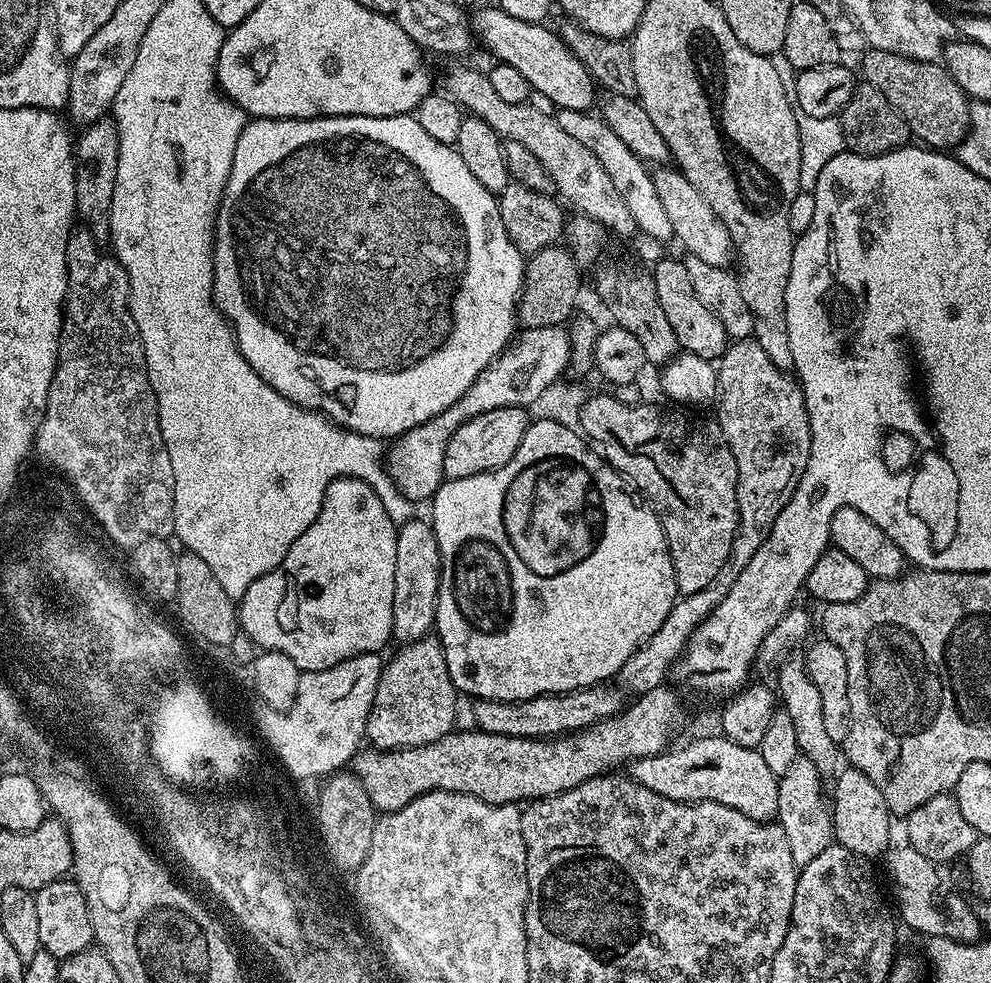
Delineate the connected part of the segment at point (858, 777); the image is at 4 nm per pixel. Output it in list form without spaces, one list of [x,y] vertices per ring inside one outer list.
[[[851,766],[841,767],[834,783],[836,785],[830,788],[830,807],[835,843],[861,858],[880,856],[884,851],[887,853],[888,843],[892,840],[894,817],[886,806],[886,798],[882,798],[882,790],[878,790],[878,786],[874,786],[862,770]]]

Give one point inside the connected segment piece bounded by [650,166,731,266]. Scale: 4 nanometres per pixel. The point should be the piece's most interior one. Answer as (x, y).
(703, 235)

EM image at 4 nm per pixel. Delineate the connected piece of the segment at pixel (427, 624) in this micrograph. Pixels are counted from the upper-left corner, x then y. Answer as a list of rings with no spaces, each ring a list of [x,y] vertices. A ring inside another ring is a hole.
[[[409,518],[396,533],[394,562],[394,622],[392,635],[400,642],[427,637],[436,623],[436,594],[440,591],[440,547],[427,519]]]

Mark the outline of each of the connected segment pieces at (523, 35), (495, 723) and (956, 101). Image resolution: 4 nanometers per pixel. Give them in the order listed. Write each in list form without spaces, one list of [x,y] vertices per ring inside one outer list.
[[[498,6],[480,8],[470,16],[470,28],[475,39],[477,36],[496,55],[499,63],[514,66],[514,70],[521,72],[533,93],[541,92],[557,109],[587,112],[594,104],[594,81],[563,39],[557,33],[555,36],[548,26],[544,22],[522,22],[522,18],[514,18]]]
[[[606,686],[575,688],[573,692],[549,692],[533,700],[482,700],[473,699],[471,727],[478,732],[502,734],[527,740],[555,738],[561,734],[579,732],[597,724],[607,716],[615,716],[622,707],[619,696]]]
[[[877,48],[865,51],[863,83],[882,90],[886,98],[906,118],[908,131],[933,150],[952,150],[968,135],[969,97],[952,81],[943,63],[915,60],[900,53]]]

